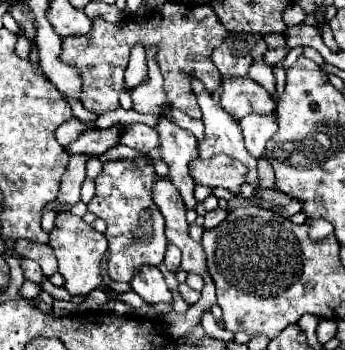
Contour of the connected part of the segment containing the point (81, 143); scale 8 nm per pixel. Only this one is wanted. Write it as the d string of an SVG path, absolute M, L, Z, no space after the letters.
M112 125L112 127L100 129L96 133L84 131L84 133L80 133L80 137L76 141L72 141L72 145L68 145L64 149L68 155L84 155L86 159L100 157L104 151L118 145L120 129L122 129L122 125Z

